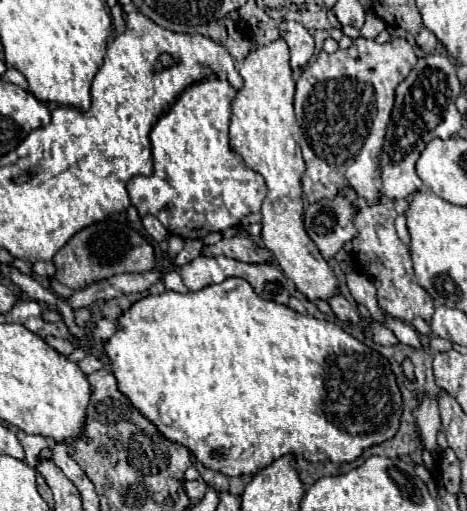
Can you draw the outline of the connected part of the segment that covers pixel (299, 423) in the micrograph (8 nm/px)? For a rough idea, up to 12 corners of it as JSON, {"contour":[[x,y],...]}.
{"contour":[[244,278],[146,296],[120,392],[224,476],[394,438],[390,362]]}

